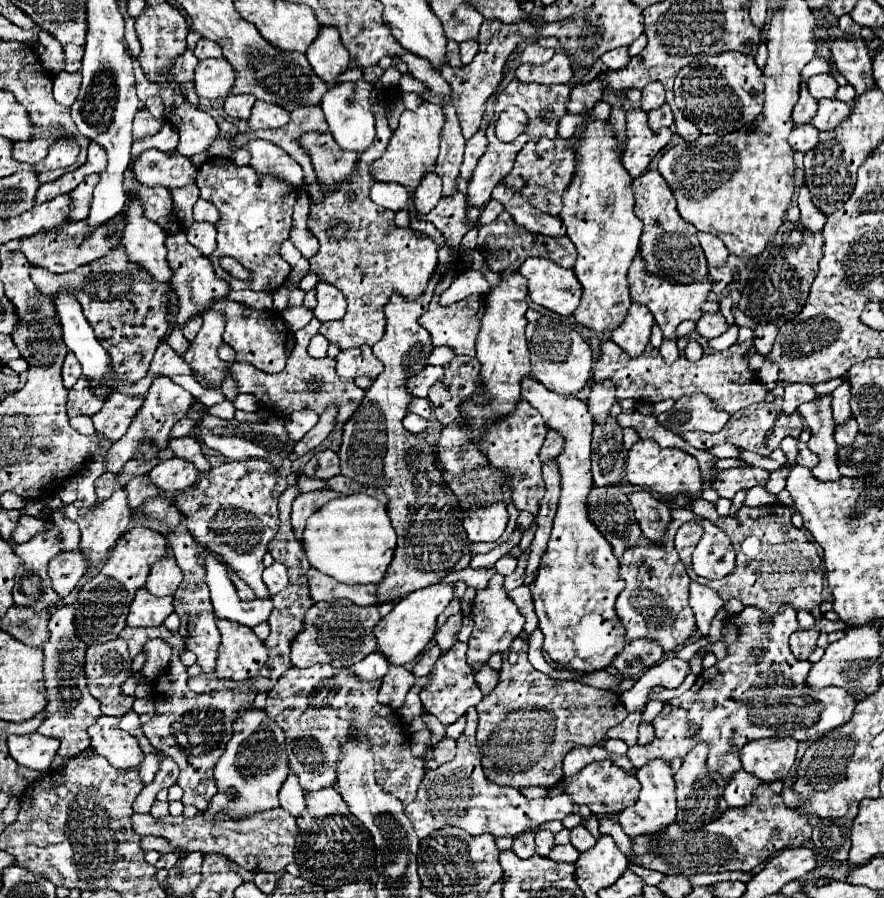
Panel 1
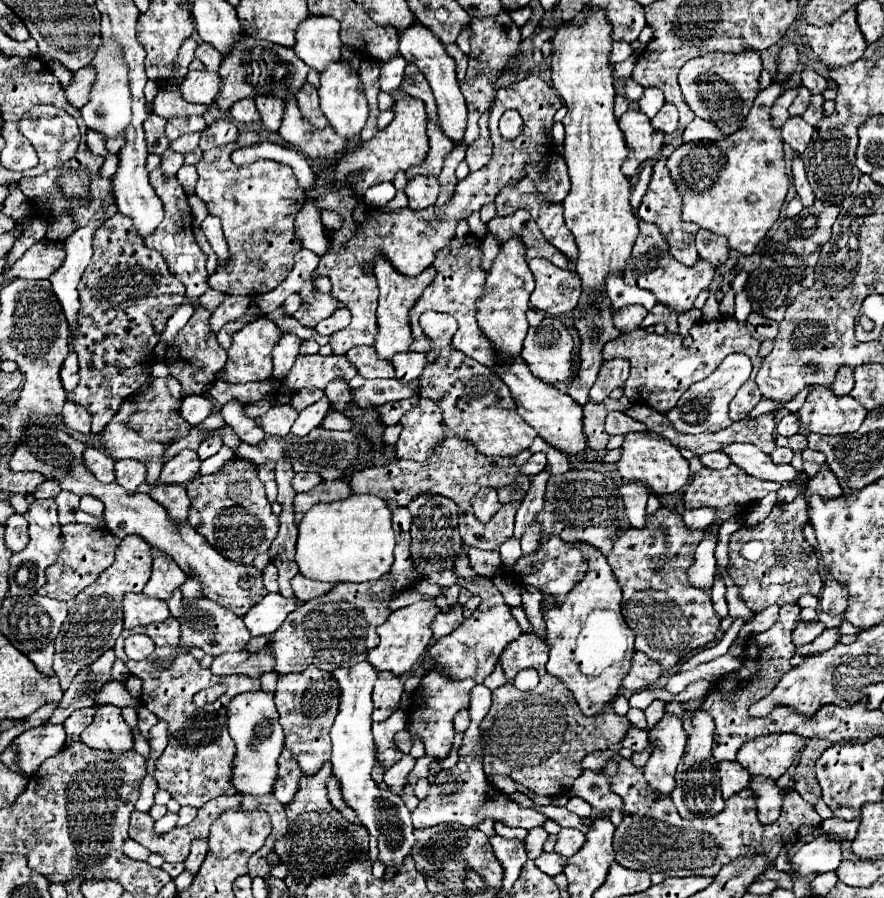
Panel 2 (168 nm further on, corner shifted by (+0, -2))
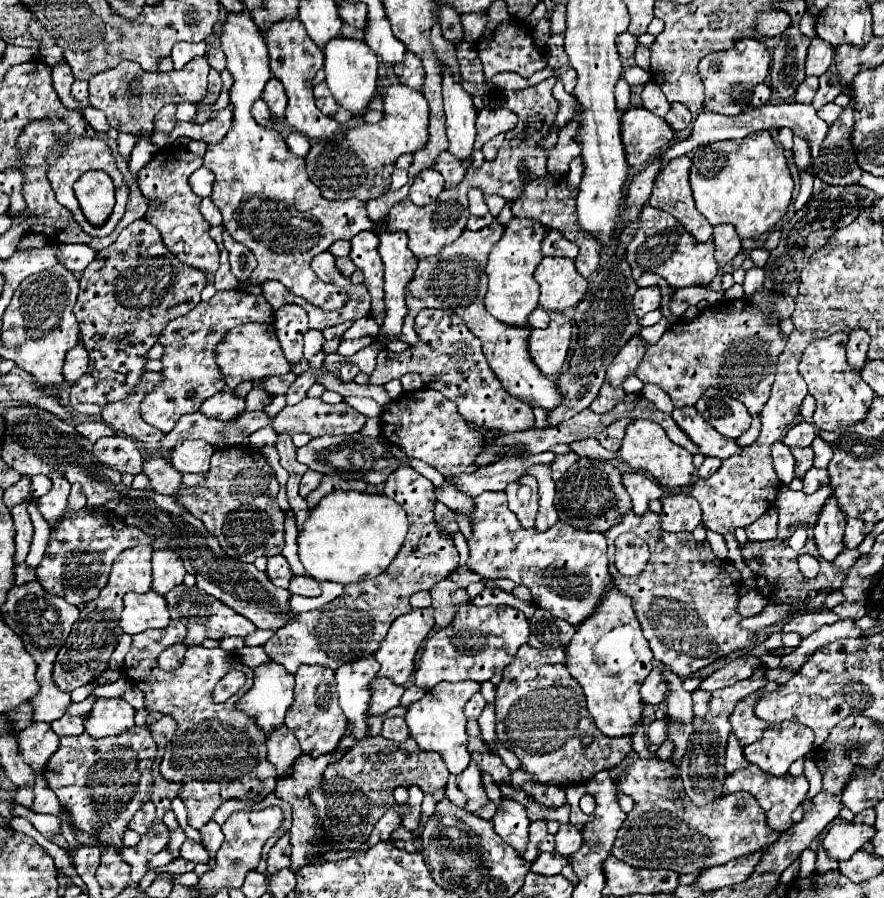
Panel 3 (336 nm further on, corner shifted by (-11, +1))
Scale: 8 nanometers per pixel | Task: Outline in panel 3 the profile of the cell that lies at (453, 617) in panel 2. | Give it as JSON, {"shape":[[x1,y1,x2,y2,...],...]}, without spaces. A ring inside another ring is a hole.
{"shape":[[444,578,440,580,432,590,432,608,434,608,434,620,438,628,444,628,444,624,448,624,448,620,452,620,452,616,456,614,456,608,460,604,468,602,468,594,464,588,456,586,452,580]]}

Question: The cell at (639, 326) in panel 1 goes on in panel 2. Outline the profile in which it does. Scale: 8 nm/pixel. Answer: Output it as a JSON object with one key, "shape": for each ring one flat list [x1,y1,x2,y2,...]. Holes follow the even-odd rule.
{"shape":[[627,305,623,309,613,311,613,323,621,333,629,333,641,327,641,321,645,319,647,309,643,305]]}

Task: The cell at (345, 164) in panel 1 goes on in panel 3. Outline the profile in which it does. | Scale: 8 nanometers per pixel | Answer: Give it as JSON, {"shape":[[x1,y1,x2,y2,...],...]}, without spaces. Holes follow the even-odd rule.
{"shape":[[298,16,294,18,284,18,280,24,272,24,268,30,262,32,264,42,268,46,268,56,270,56,270,70,272,74,284,84,286,96,288,96,288,108,286,108,286,120,288,124,296,130,306,134,308,138,322,138,326,134,336,134,342,124,338,124,334,118,324,116,312,96,312,78,314,74,322,68,322,50,312,42,308,36,306,28,300,24]]}

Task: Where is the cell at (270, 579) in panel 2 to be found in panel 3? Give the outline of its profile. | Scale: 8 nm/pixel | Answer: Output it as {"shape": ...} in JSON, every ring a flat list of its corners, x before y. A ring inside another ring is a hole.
{"shape":[[282,554,268,558,266,576,272,580,272,584,276,584,280,588,288,588,288,580,292,578,292,572,290,572,290,566]]}

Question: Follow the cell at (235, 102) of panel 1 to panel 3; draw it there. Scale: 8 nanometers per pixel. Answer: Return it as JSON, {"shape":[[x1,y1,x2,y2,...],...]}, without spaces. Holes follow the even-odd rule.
{"shape":[[256,100,252,106,252,116,260,126,270,126,270,112,268,106,264,104,264,100]]}

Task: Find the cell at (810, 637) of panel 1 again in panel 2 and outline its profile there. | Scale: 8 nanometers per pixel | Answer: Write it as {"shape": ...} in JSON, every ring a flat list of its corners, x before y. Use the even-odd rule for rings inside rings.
{"shape":[[811,621,811,623,799,623,793,629,793,643,795,647,803,647,807,643,811,643,815,637,819,637,825,631,825,625,821,621]]}

